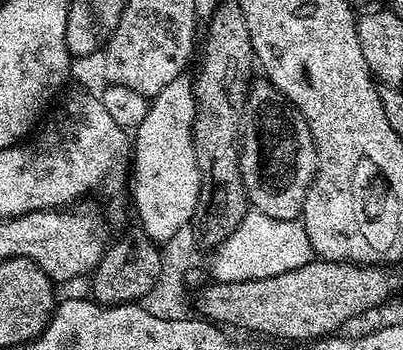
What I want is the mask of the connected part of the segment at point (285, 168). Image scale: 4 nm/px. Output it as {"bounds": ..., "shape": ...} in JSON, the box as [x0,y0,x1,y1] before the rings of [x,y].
{"bounds":[239,80,317,221],"shape":[[[266,80],[252,81],[243,109],[239,167],[247,201],[265,216],[296,221],[302,215],[305,196],[315,179],[317,148],[309,124],[298,108]]]}

